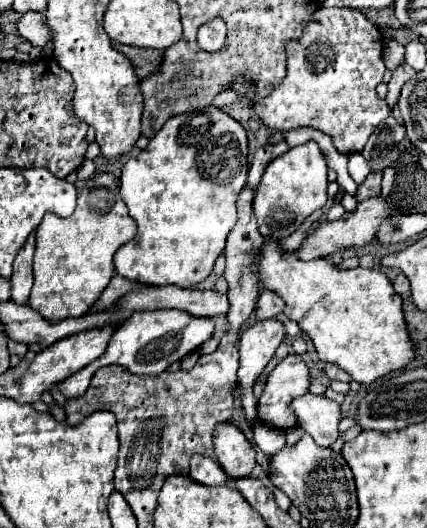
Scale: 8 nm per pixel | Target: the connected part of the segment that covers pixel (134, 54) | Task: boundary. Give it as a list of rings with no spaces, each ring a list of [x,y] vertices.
[[[114,43],[114,47],[124,53],[136,67],[136,73],[140,79],[146,79],[150,75],[154,75],[160,69],[164,51],[152,51],[152,49],[142,49],[142,47],[132,47],[132,45],[120,45]]]

